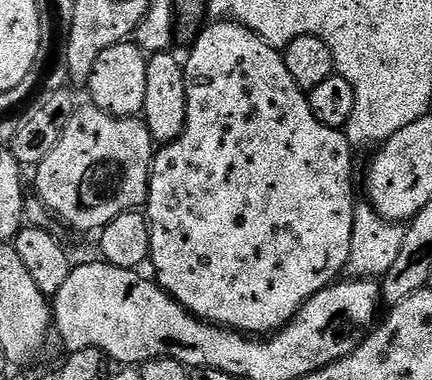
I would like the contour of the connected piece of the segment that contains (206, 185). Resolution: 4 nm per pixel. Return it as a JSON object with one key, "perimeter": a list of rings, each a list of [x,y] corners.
{"perimeter":[[[212,22],[197,35],[196,39],[190,45],[188,60],[183,61],[184,81],[186,82],[186,126],[182,130],[182,134],[172,144],[163,145],[153,155],[152,173],[148,179],[148,203],[146,205],[146,215],[148,217],[148,225],[150,226],[150,257],[151,267],[156,267],[154,279],[169,296],[173,296],[183,308],[188,309],[193,316],[199,320],[207,320],[209,324],[219,324],[221,328],[231,328],[234,332],[242,332],[253,338],[264,338],[273,332],[279,332],[298,314],[298,310],[310,298],[314,298],[314,294],[318,294],[323,288],[330,284],[337,283],[338,277],[347,269],[348,259],[350,258],[350,238],[354,234],[354,214],[358,197],[356,197],[356,188],[352,185],[352,155],[354,149],[349,142],[348,137],[343,131],[331,128],[330,126],[322,126],[322,122],[318,122],[318,118],[314,118],[314,114],[310,110],[310,102],[306,93],[298,86],[298,82],[294,82],[294,77],[290,75],[290,70],[286,70],[286,62],[284,61],[281,49],[270,46],[259,36],[250,31],[246,26],[235,22]]]}

